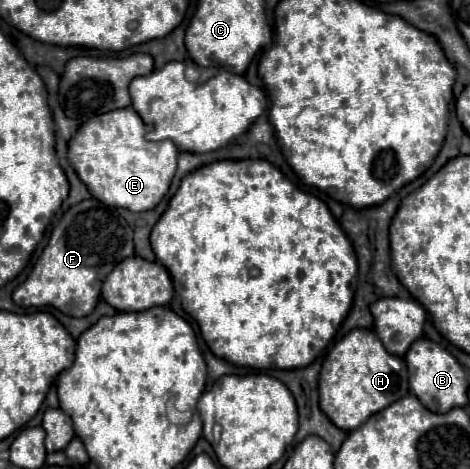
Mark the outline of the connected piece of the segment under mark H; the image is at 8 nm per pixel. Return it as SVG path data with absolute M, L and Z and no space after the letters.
M351 330L331 348L319 376L319 404L327 418L349 432L361 426L371 414L391 406L409 394L407 364L395 358L369 330Z

